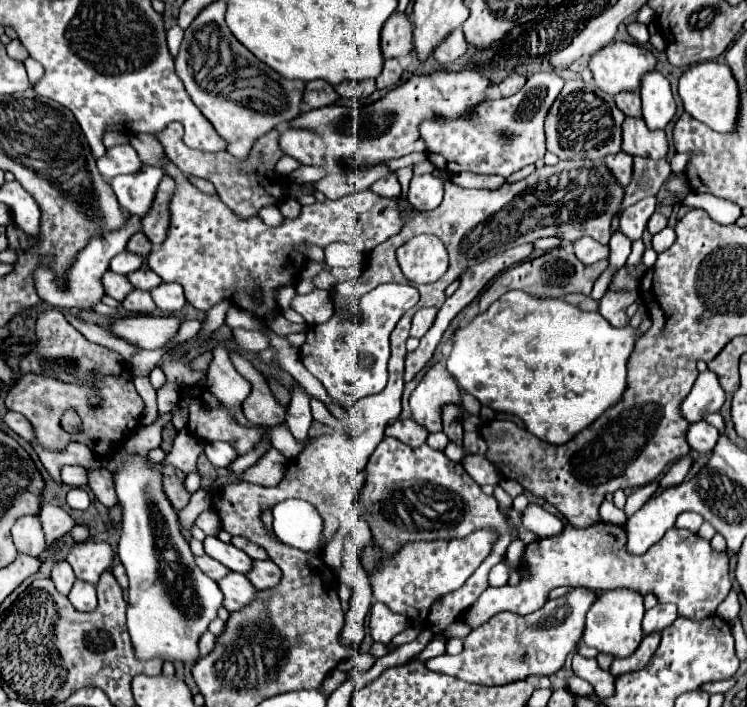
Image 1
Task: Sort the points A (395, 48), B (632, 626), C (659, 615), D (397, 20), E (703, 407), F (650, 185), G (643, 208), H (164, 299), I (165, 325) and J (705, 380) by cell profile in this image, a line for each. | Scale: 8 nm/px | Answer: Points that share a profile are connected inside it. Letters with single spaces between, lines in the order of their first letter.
A D
B
C
E J
F
G
H
I

